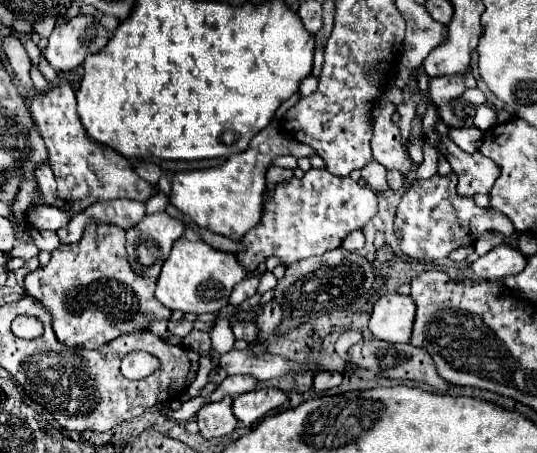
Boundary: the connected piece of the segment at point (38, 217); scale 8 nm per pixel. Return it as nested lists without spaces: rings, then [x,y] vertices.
[[[45,203],[37,205],[35,209],[31,209],[31,213],[27,213],[27,223],[39,231],[57,231],[63,225],[67,225],[69,219],[71,217],[67,215],[67,211],[45,205]]]

